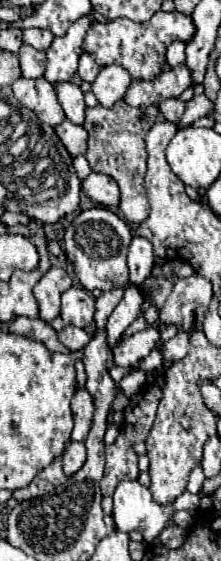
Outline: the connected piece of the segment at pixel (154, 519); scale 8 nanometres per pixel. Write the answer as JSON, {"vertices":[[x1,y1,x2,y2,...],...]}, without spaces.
{"vertices":[[125,480,121,482,117,488,115,488,115,494,113,494,113,502,115,502,115,510,113,510,113,520,117,524,117,530,121,532,131,532,131,530,139,530,143,534,143,542,145,544,153,544,155,538,161,534,161,530,171,522,173,514,179,510,197,510,200,506,200,496,197,494,191,494,185,491,179,496,171,506,163,506,163,504,157,504,149,492,149,488,141,486,139,482,131,482,131,480]]}

